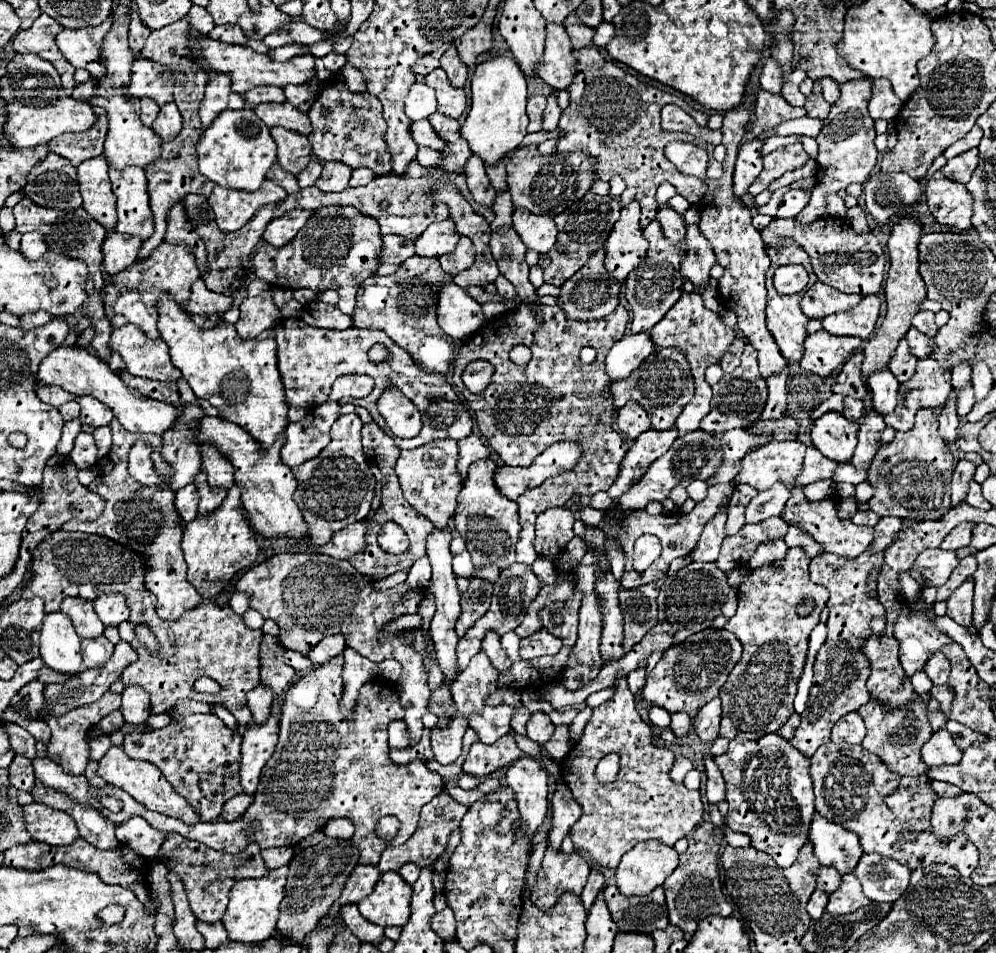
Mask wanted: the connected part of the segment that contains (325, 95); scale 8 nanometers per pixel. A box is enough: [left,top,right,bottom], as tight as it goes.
[309,78,391,176]

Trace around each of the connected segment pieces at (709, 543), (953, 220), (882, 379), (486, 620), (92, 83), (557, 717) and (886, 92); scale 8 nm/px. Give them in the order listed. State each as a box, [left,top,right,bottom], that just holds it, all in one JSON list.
[[691,508,727,562],[925,170,973,230],[867,368,899,416],[457,562,539,670],[73,78,97,102],[549,708,579,726],[869,78,903,120]]

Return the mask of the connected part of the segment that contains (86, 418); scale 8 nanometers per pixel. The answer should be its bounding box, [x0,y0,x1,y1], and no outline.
[77,396,113,426]

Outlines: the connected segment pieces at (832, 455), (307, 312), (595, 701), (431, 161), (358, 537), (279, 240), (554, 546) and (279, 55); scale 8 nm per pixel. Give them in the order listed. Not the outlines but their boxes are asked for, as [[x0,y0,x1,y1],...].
[[811,412,863,462],[301,300,353,330],[586,686,615,708],[417,148,443,166],[317,520,367,560],[263,210,309,248],[535,506,575,556],[269,44,301,62]]

